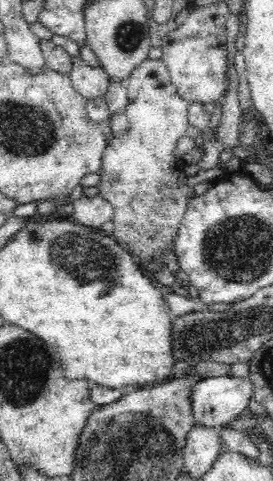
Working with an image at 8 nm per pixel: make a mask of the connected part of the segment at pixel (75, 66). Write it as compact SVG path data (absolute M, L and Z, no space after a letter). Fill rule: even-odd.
M81 56L72 57L72 68L69 74L73 87L87 98L87 101L104 97L110 79L101 66L91 67L81 59Z

